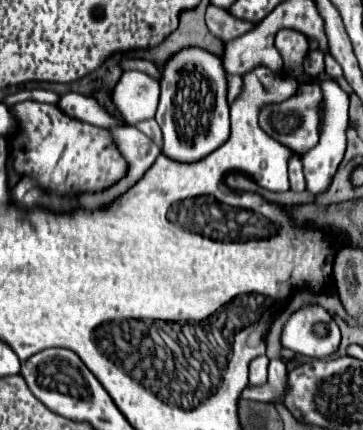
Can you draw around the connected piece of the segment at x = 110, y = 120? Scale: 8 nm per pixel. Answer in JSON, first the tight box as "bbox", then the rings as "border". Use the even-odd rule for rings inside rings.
{"bbox":[56,92,122,128],"border":[[[76,92],[62,94],[60,100],[56,102],[56,106],[60,106],[60,110],[68,116],[94,124],[94,126],[100,126],[100,128],[110,128],[110,126],[122,124],[114,116],[104,112],[104,108],[94,98],[84,96],[84,94],[76,94]]]}

